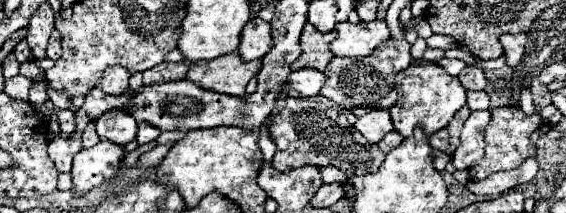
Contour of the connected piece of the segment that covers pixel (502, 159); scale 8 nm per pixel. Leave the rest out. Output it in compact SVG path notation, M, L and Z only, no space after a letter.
M500 106L492 110L490 124L486 126L486 146L484 146L484 158L478 160L470 170L470 180L482 180L488 178L494 172L500 170L512 170L518 168L526 158L536 154L536 146L530 142L530 132L534 132L540 124L540 116L528 116L518 106Z

